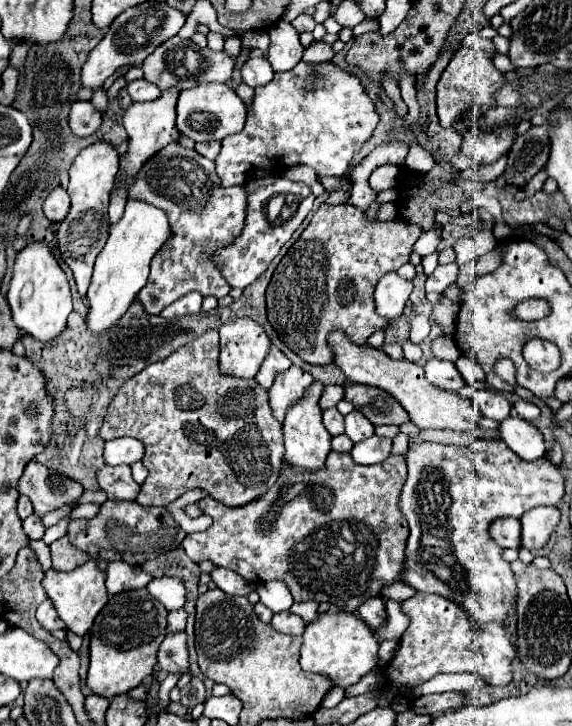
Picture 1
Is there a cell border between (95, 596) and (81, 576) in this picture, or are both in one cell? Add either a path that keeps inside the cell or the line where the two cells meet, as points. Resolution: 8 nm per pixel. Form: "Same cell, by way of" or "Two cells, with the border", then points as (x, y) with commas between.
Same cell, by way of (89, 586)

